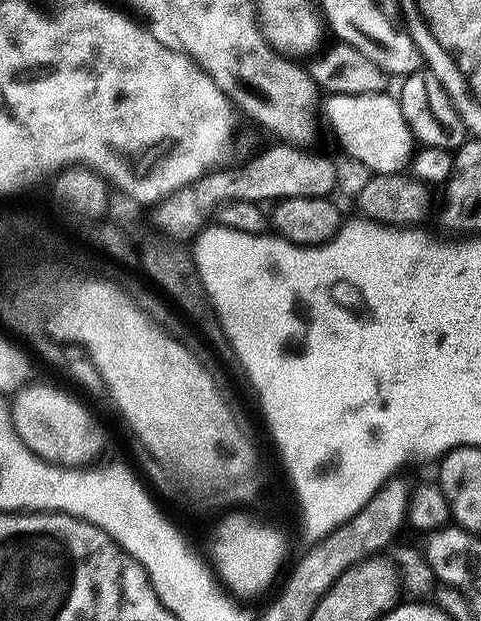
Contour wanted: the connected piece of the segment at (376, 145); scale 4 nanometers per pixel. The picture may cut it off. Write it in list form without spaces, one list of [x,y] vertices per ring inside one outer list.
[[[372,92],[358,96],[326,95],[325,120],[337,135],[341,148],[353,160],[358,160],[370,173],[391,176],[402,171],[410,163],[415,151],[413,132],[403,118],[396,99],[385,92]]]

